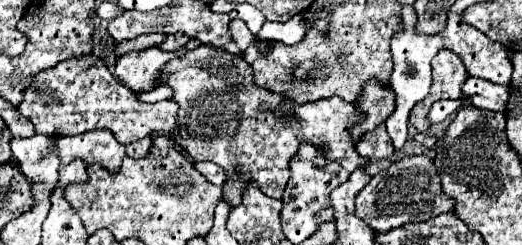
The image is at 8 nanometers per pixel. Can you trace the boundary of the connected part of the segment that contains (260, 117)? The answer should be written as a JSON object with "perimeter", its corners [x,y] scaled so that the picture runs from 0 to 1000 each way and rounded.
{"perimeter":[[[385,184],[347,233],[335,233],[320,257],[312,282],[312,339],[331,355],[331,404],[343,420],[343,551],[335,551],[335,576],[362,624],[362,641],[377,657],[404,657],[423,673],[435,698],[435,739],[427,747],[431,812],[443,829],[443,845],[462,829],[466,771],[477,731],[485,731],[496,771],[511,804],[538,812],[542,771],[554,739],[554,657],[573,616],[573,592],[588,576],[592,592],[603,592],[611,608],[615,641],[626,641],[626,657],[653,665],[669,706],[692,673],[703,673],[707,657],[688,641],[669,518],[684,494],[692,494],[692,461],[676,420],[665,420],[649,396],[615,404],[603,420],[561,420],[550,396],[534,396],[534,380],[519,380],[485,331],[481,273],[466,233],[443,224],[427,200],[412,200],[404,184]]]}

